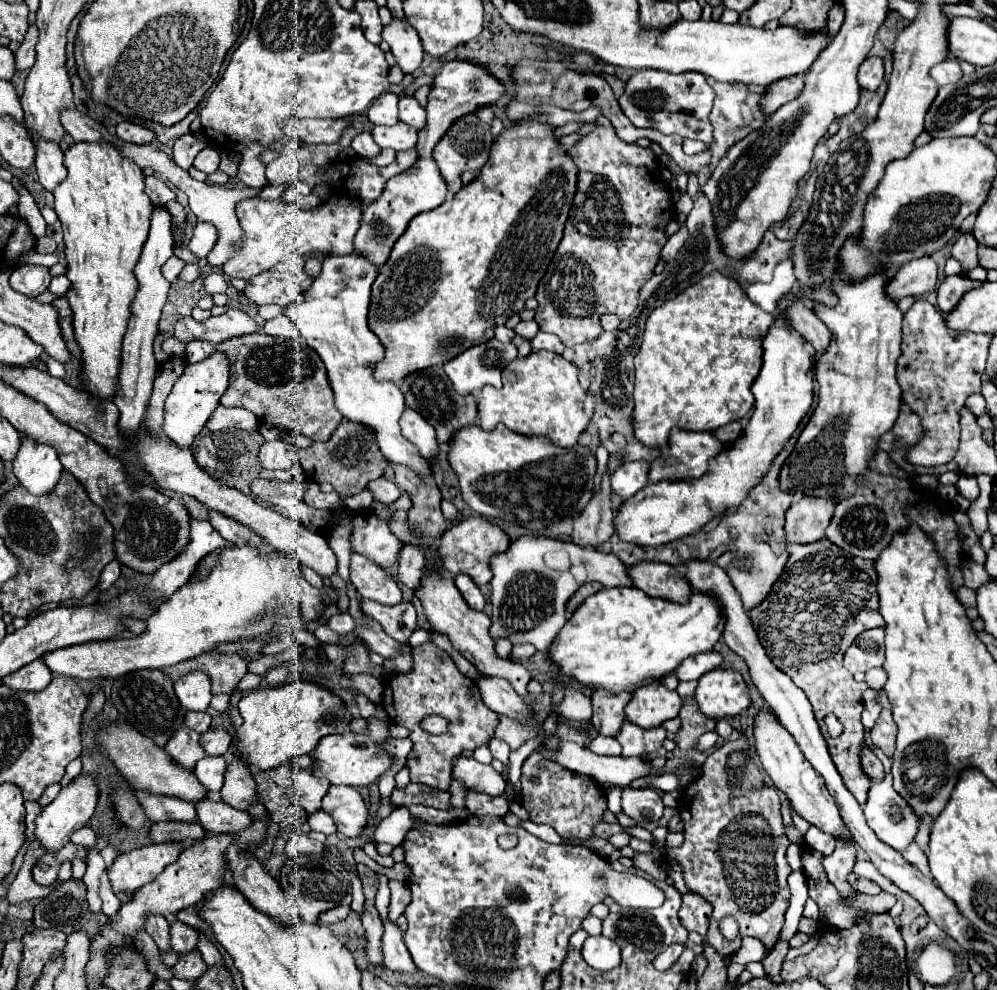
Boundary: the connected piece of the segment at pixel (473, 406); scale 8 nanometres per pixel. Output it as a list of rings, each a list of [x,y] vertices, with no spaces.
[[[441,365],[409,373],[401,381],[399,389],[405,395],[405,405],[411,407],[411,409],[415,409],[415,411],[419,411],[427,419],[427,423],[431,423],[435,427],[437,439],[441,443],[449,443],[449,439],[453,437],[451,431],[461,429],[465,425],[473,425],[475,419],[477,419],[477,399],[473,395],[465,395],[465,397],[455,395],[453,387],[449,383],[449,377],[445,375],[445,371],[443,371]]]

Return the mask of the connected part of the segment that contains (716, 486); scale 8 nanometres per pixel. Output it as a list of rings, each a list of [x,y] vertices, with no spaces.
[[[777,307],[775,321],[763,339],[763,365],[751,387],[755,395],[753,417],[743,435],[731,443],[719,457],[709,463],[709,471],[699,479],[649,483],[631,499],[625,499],[613,519],[613,529],[625,543],[657,547],[699,531],[705,523],[723,515],[729,507],[737,507],[747,491],[761,481],[765,469],[793,435],[813,401],[813,345],[803,339],[789,323],[789,315]]]

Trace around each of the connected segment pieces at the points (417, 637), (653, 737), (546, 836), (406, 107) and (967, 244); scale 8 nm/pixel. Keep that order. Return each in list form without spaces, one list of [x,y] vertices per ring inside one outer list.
[[[415,629],[413,633],[411,633],[411,637],[409,637],[409,643],[411,643],[411,647],[417,647],[417,645],[423,645],[423,643],[433,643],[433,633],[429,631],[429,629]]]
[[[629,721],[623,723],[621,735],[617,735],[617,741],[623,747],[623,757],[639,757],[645,759],[647,755],[657,755],[657,751],[663,747],[667,731],[663,727],[657,727],[653,731],[641,731],[639,727],[631,727]]]
[[[523,821],[521,827],[525,827],[529,833],[533,833],[535,837],[543,839],[543,841],[549,841],[549,843],[557,843],[557,845],[563,845],[565,839],[549,825],[539,825],[539,823],[533,823],[533,821]]]
[[[401,95],[399,97],[399,119],[415,129],[423,129],[427,121],[425,107],[419,105],[419,101],[413,95]]]
[[[963,233],[963,235],[955,241],[951,255],[953,255],[955,259],[959,259],[959,261],[963,263],[963,267],[965,267],[965,271],[967,271],[967,269],[973,269],[973,267],[979,265],[979,263],[977,263],[977,247],[979,247],[979,243],[977,243],[977,239],[973,237],[973,233]]]

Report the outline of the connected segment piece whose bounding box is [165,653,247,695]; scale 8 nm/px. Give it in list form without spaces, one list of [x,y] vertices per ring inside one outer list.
[[[203,653],[195,659],[181,661],[173,667],[165,669],[173,681],[187,671],[205,671],[211,677],[211,693],[233,693],[239,681],[247,675],[247,661],[241,659],[237,653],[233,655],[217,655],[217,653]]]

